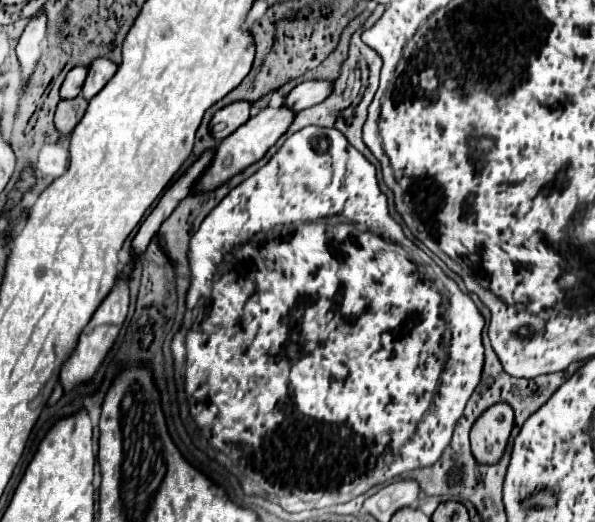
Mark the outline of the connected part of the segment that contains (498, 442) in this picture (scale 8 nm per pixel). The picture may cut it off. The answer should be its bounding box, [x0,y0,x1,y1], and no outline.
[470,404,514,464]

